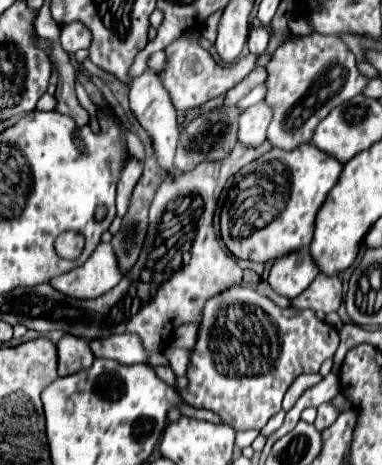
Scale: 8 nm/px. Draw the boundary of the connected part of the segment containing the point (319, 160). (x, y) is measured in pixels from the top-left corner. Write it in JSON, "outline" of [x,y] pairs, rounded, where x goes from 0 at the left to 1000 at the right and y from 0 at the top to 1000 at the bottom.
{"outline":[[[812,310],[759,327],[712,318],[702,331],[644,353],[618,370],[576,456],[576,508],[592,533],[623,559],[707,563],[806,529],[822,503],[827,456],[890,370],[895,357],[880,340],[827,327]]]}

